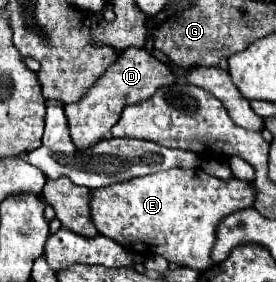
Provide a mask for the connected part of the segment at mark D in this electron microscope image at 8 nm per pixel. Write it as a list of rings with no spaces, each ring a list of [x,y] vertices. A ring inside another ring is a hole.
[[[128,48],[120,54],[120,58],[106,70],[102,78],[84,94],[82,100],[74,104],[66,104],[64,112],[70,124],[72,140],[78,148],[88,148],[90,144],[100,142],[102,138],[110,136],[110,128],[118,122],[122,110],[128,104],[138,104],[138,100],[150,98],[158,88],[168,86],[176,80],[172,70],[154,58],[146,48]]]

